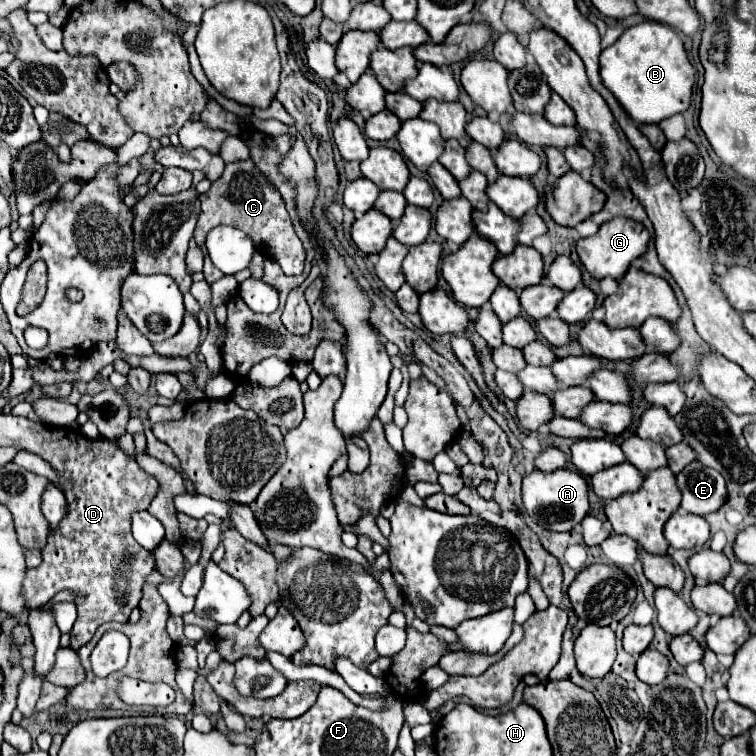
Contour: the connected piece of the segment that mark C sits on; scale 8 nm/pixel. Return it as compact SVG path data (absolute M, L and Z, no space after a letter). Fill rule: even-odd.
M247 160L247 162L227 164L221 178L215 180L211 190L201 194L199 200L201 200L201 216L199 216L199 222L195 228L195 242L199 248L203 246L203 240L211 228L229 224L229 226L235 226L235 228L243 230L245 234L249 234L255 242L257 252L267 258L273 258L283 268L285 274L303 272L305 250L293 230L293 224L289 220L281 194L261 174L261 170L253 162Z

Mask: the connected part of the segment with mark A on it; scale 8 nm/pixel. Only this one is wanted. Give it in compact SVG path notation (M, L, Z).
M559 470L559 472L541 472L523 478L523 504L529 516L543 528L555 532L573 530L589 512L589 484L581 472Z

